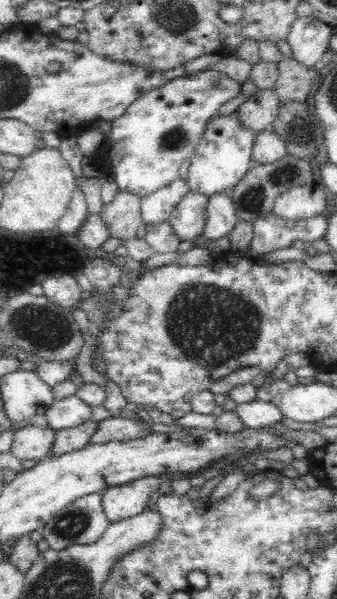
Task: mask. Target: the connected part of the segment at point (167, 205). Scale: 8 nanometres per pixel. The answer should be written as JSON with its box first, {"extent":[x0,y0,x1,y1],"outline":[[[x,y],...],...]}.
{"extent":[141,178,190,225],"outline":[[[177,178],[168,186],[142,198],[141,219],[147,225],[168,221],[169,216],[181,200],[190,192],[187,180]]]}

